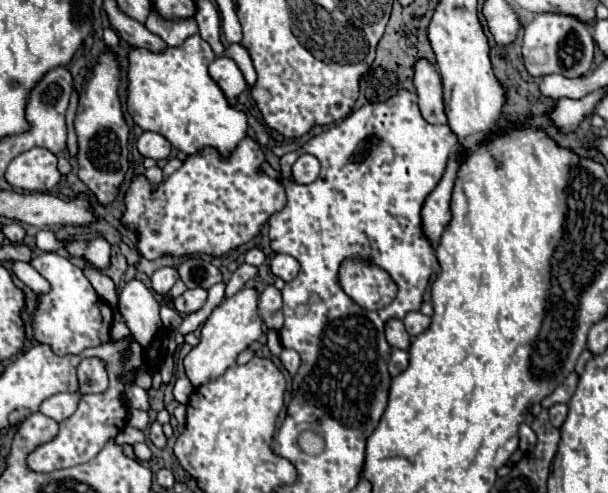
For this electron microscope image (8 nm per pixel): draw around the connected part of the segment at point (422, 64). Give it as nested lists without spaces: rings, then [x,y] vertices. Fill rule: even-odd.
[[[420,57],[414,63],[414,87],[420,99],[422,117],[428,123],[446,123],[444,103],[442,103],[442,81],[436,67]]]

